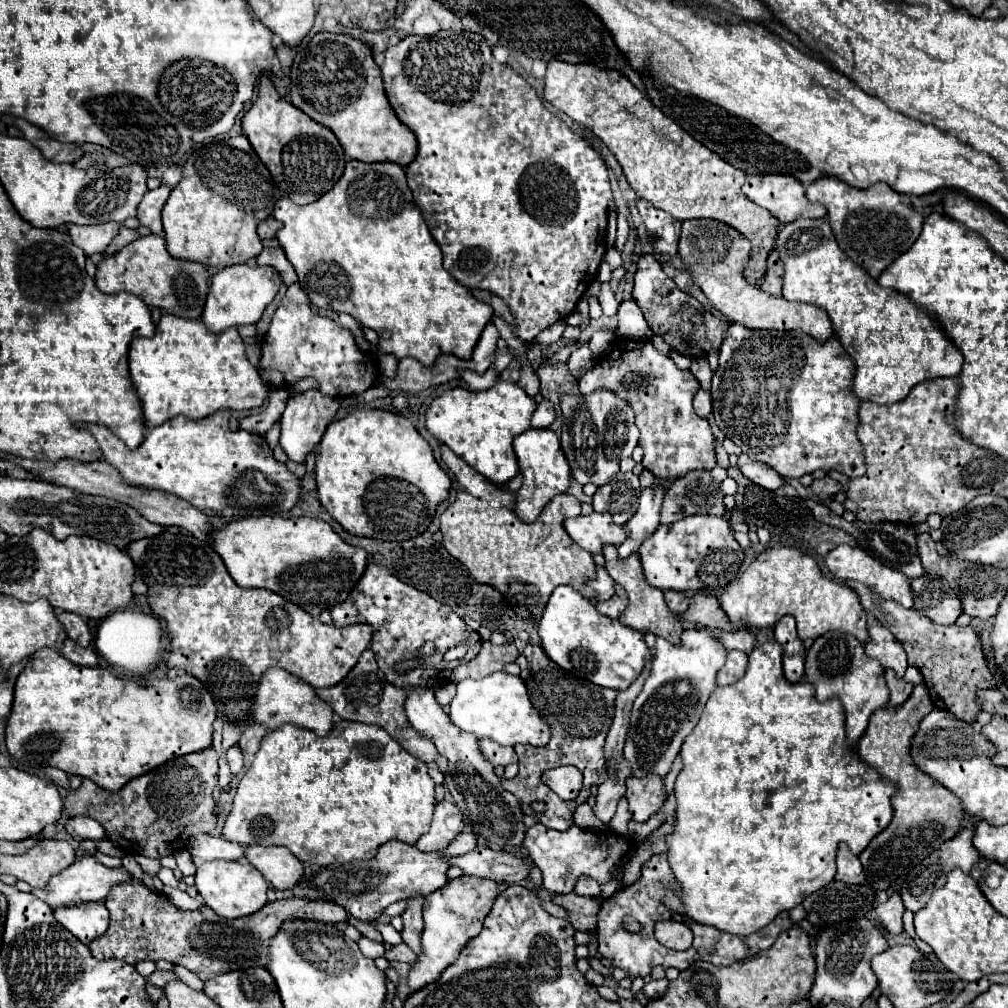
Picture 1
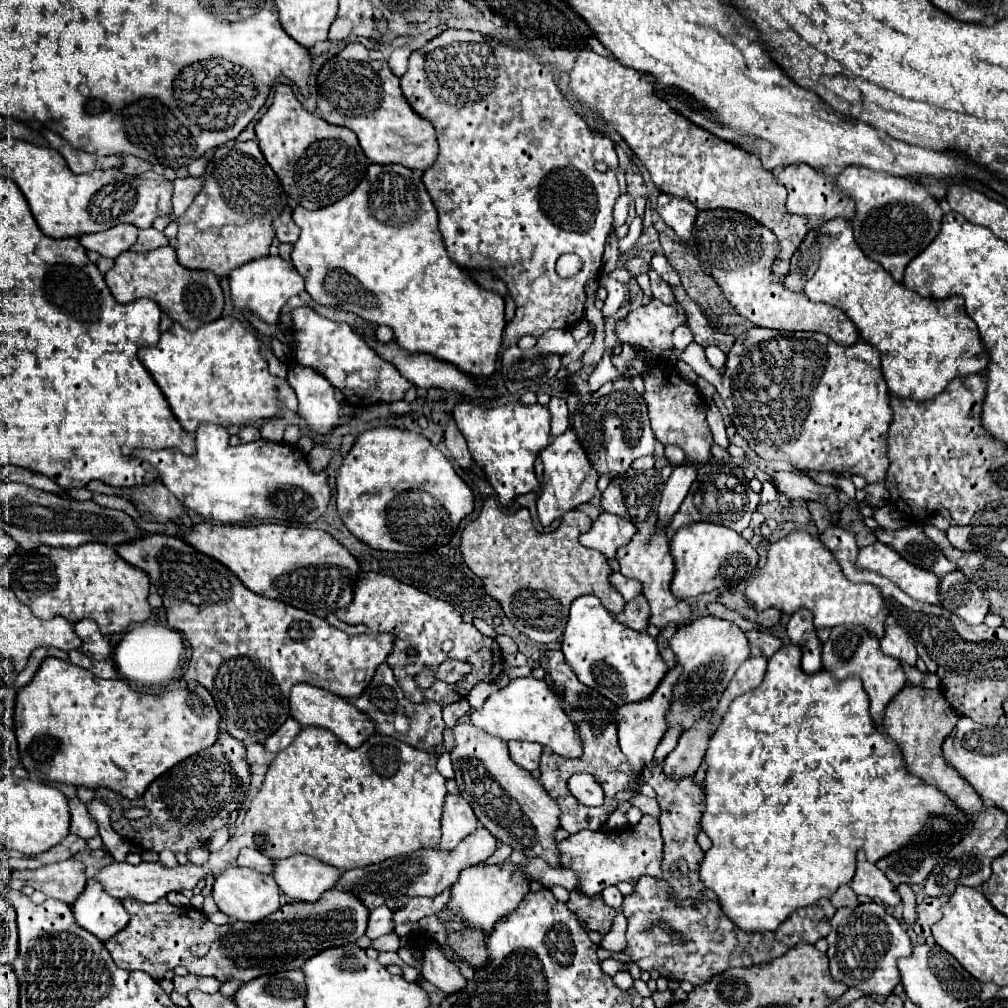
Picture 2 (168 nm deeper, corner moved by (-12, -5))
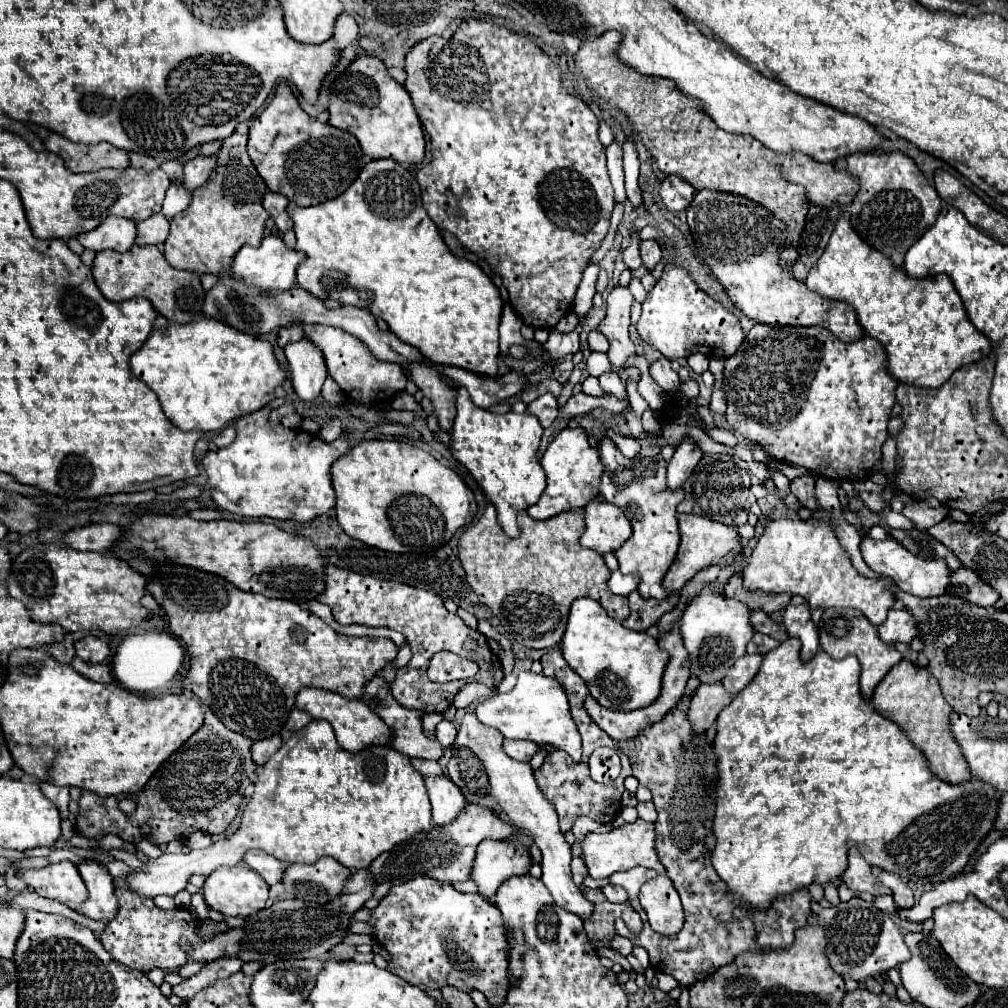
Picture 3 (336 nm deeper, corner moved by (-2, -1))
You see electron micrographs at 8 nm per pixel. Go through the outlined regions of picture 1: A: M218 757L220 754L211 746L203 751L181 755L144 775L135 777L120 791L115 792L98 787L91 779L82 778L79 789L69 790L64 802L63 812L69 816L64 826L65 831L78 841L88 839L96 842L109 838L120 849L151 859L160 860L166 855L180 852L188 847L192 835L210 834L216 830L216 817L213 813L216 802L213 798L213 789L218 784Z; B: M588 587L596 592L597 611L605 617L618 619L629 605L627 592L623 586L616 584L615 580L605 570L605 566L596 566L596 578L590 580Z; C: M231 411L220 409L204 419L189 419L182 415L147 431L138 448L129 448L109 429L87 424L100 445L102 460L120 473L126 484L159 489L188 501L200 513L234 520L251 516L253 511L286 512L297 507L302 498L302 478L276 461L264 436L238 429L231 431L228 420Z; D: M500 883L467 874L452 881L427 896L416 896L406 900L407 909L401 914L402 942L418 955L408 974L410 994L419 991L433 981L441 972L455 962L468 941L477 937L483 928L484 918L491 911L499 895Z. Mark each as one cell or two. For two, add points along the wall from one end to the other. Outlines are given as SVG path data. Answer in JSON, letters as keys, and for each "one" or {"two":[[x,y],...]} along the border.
{"A":{"two":[[69,818],[75,815],[86,815],[94,819],[102,827],[107,837]]},"B":{"two":[[616,584],[614,593],[609,598],[595,601]]},"C":"one","D":{"two":[[424,896],[422,902],[423,927],[419,937],[419,943],[422,948],[418,956]]}}

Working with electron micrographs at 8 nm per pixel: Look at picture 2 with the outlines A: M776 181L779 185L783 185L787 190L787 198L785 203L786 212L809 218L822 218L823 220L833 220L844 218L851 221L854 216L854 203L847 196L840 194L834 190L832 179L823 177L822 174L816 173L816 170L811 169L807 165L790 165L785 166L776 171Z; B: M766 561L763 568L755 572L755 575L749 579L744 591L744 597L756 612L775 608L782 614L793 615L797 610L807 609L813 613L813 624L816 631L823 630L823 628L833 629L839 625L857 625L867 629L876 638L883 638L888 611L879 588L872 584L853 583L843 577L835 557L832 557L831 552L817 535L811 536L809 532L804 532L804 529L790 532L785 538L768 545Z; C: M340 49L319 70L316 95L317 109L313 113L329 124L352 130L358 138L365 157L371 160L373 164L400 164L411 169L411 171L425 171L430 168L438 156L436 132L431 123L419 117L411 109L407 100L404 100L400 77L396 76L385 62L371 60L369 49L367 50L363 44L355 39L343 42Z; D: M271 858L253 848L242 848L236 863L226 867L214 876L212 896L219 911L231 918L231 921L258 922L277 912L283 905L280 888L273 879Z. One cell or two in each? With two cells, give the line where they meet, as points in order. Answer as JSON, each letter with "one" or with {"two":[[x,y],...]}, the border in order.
{"A":"one","B":"one","C":"one","D":{"two":[[234,864],[251,867],[271,874]]}}

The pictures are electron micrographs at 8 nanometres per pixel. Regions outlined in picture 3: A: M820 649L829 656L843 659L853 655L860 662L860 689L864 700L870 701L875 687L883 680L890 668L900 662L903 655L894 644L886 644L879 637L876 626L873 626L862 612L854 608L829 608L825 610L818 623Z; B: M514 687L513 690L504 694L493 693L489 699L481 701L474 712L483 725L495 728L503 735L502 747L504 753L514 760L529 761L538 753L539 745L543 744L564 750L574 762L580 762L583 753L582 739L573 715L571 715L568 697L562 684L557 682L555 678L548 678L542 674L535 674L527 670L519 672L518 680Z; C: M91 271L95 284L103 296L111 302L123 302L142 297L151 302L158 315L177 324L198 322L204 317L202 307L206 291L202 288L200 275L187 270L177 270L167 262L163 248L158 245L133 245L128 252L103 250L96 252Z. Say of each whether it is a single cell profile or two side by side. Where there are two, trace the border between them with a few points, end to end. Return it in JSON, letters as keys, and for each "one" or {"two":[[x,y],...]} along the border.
{"A":"one","B":{"two":[[504,739],[527,739],[539,744]]},"C":"one"}

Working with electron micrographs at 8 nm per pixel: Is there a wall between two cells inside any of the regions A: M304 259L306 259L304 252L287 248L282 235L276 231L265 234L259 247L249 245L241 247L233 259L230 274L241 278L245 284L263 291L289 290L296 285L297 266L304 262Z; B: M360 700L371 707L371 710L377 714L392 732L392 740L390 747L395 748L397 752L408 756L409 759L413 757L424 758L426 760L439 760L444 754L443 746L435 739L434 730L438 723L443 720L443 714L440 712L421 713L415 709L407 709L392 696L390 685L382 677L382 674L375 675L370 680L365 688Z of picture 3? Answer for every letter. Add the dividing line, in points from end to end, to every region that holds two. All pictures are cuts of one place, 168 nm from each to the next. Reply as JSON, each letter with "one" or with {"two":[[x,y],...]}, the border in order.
{"A":"one","B":{"two":[[422,714],[420,719],[422,731],[429,738],[434,739]]}}

